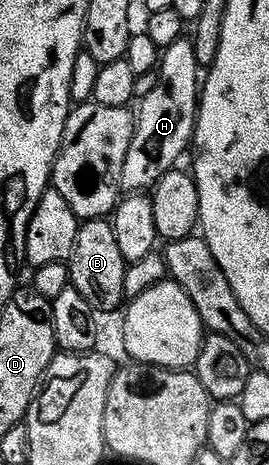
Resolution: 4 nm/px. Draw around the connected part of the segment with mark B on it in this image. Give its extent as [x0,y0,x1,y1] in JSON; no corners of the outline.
[69,218,127,313]

